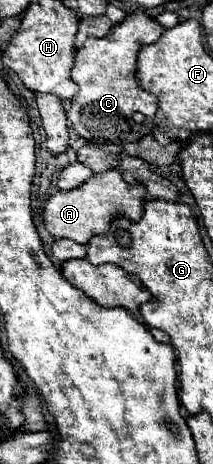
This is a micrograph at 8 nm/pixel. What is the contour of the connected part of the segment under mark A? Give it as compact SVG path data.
M109 170L95 174L83 186L67 192L57 192L47 200L45 206L45 228L55 238L71 238L79 244L87 244L95 234L105 232L115 216L127 216L129 220L137 222L143 216L143 204L147 200L145 184L127 184L123 180L121 170Z

